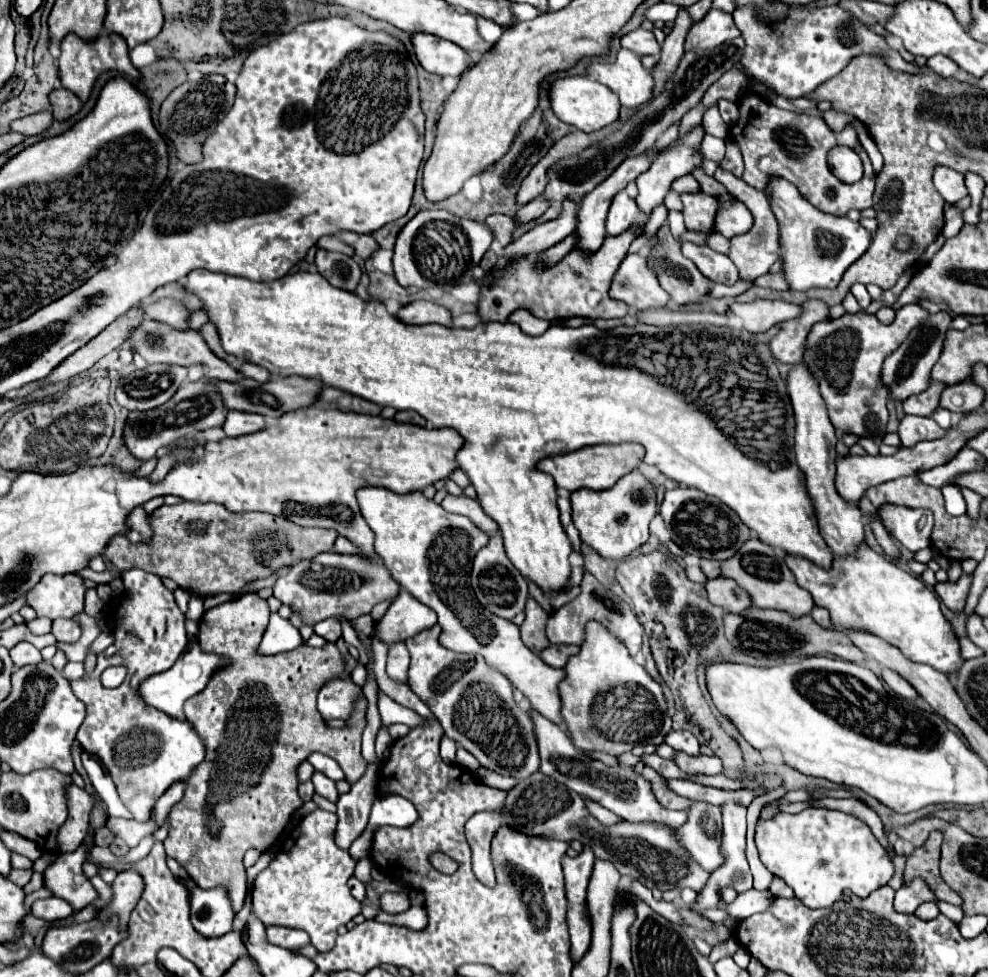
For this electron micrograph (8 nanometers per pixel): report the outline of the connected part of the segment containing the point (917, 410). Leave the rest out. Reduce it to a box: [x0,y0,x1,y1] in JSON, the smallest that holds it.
[904,380,948,416]

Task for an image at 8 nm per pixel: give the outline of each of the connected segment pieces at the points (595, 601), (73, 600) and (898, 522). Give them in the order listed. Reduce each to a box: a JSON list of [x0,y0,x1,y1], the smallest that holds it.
[[546,570,644,656],[26,574,84,618],[878,504,934,552]]

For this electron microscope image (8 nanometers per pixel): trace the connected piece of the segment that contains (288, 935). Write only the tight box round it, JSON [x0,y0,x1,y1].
[266,926,310,950]

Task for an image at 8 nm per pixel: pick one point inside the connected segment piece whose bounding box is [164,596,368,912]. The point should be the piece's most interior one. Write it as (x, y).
(257, 718)

